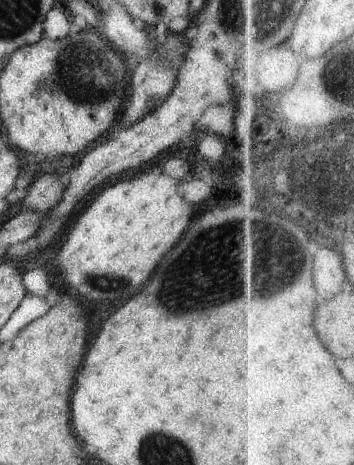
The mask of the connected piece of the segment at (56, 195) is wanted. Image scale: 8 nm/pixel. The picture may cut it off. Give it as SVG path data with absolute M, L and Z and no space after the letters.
M44 174L33 180L26 196L21 200L23 209L38 214L49 212L62 198L65 186L66 178L54 174Z

